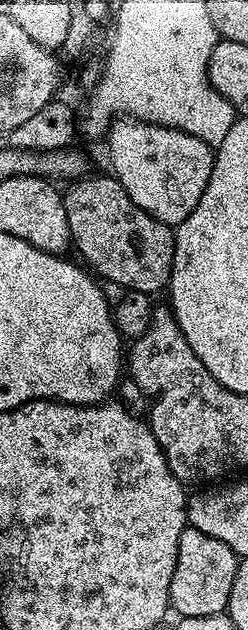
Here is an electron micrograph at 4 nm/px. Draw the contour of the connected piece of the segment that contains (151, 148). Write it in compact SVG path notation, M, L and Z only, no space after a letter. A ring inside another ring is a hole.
M129 117L119 118L111 123L108 132L110 139L110 163L114 166L113 178L120 181L120 185L156 221L177 225L182 223L196 209L196 201L204 193L208 185L208 177L212 173L212 155L209 150L200 149L199 141L183 131L171 127L161 127L155 123L139 123Z

